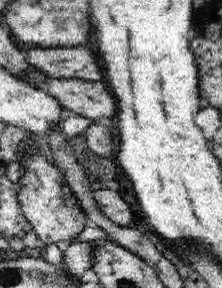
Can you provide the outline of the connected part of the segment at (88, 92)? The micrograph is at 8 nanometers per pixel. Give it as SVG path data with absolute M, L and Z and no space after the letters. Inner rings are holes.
M48 77L43 88L74 114L108 122L113 121L117 114L117 101L101 81Z

